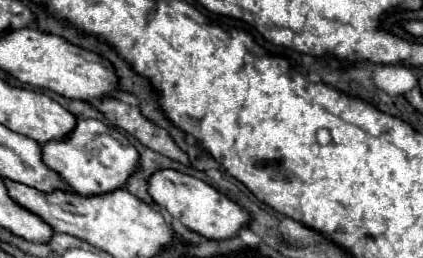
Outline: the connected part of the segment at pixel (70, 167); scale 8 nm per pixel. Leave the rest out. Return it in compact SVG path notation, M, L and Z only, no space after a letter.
M77 118L77 124L71 130L71 134L67 134L67 138L63 140L45 142L41 146L41 154L43 154L43 164L49 170L55 170L63 178L63 182L67 182L67 186L71 186L77 194L83 196L103 194L123 188L129 174L135 170L139 162L137 150L121 132L93 118L89 120Z

